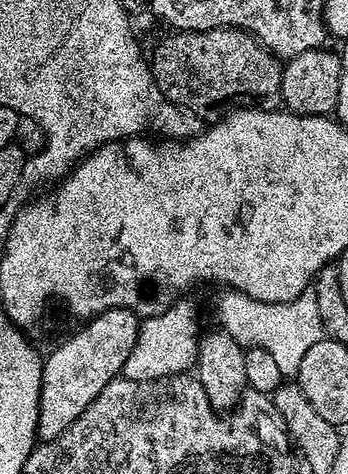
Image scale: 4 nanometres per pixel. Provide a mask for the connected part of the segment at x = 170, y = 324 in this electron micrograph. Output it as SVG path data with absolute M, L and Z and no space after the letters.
M183 297L164 309L164 313L148 315L141 320L138 340L128 355L128 361L124 361L121 378L137 383L153 383L171 375L189 372L197 364L200 342L198 311L188 300L189 298Z

